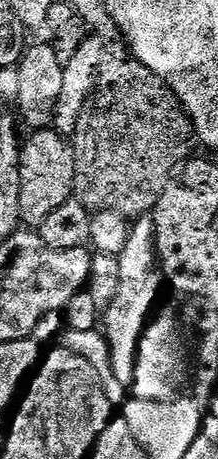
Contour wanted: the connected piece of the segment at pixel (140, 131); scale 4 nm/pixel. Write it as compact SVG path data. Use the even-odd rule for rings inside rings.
M106 51L98 67L92 96L82 110L77 129L71 136L75 159L73 192L76 200L81 201L83 207L87 207L93 215L115 212L126 219L141 219L152 214L175 170L190 160L189 148L193 141L193 122L165 81L143 67L143 63L139 63L128 52Z

